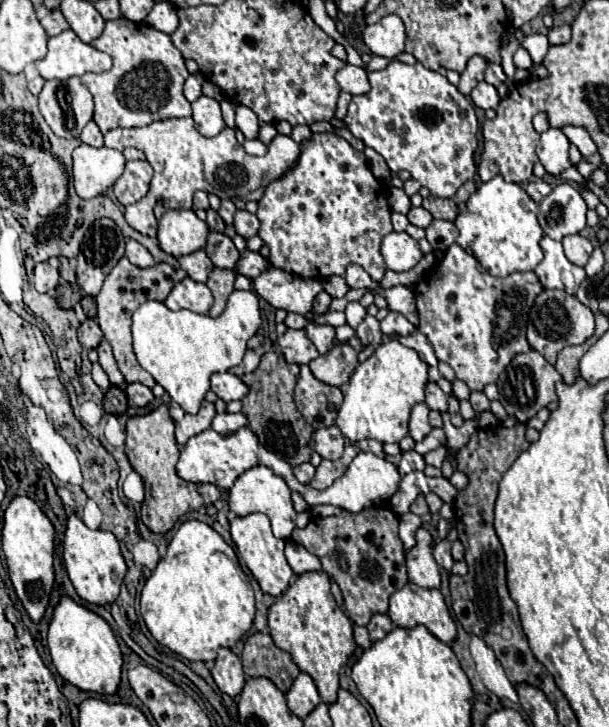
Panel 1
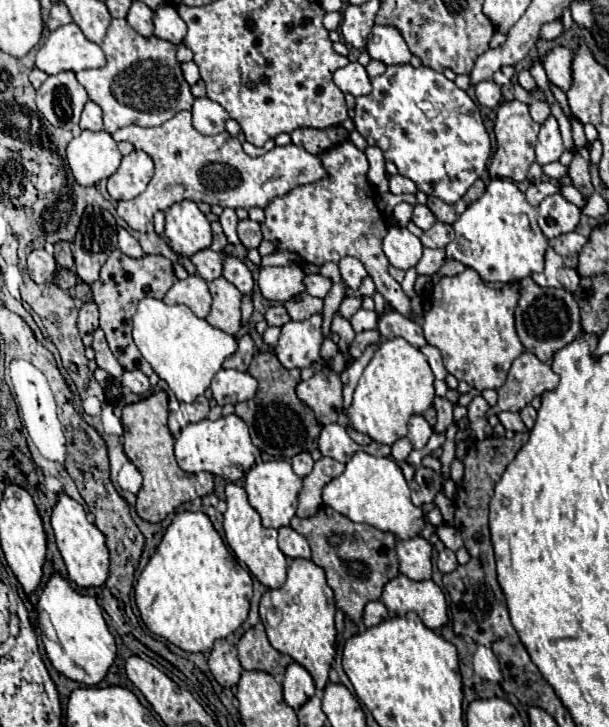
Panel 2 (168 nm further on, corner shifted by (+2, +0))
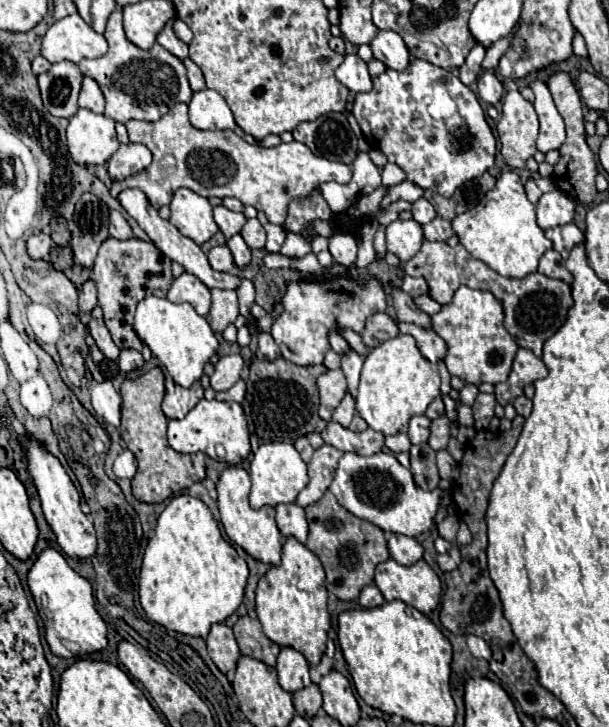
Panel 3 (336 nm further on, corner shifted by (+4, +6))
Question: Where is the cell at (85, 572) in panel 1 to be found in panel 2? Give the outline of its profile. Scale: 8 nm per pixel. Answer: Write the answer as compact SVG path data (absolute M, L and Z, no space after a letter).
M60 494L52 510L52 528L56 534L58 550L68 568L70 580L76 582L76 586L80 588L90 588L90 586L102 588L110 574L110 552L106 546L106 536L86 518L84 508L70 496Z

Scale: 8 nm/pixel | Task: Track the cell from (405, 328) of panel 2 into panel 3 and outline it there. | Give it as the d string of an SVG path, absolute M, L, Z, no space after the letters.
M398 322L400 326L400 332L402 334L410 334L416 338L418 342L418 348L420 352L424 354L426 360L430 360L432 364L438 364L440 360L444 360L446 356L446 342L432 330L424 330L424 328L418 328L418 326L412 326L412 324L406 324L406 322Z

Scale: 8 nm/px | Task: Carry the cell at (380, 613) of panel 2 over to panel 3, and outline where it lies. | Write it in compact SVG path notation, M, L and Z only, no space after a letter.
M368 584L362 588L360 592L360 606L362 608L372 608L372 606L380 606L384 602L380 590L374 584Z

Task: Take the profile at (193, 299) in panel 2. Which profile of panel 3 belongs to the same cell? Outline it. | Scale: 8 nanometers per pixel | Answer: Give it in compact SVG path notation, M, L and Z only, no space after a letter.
M184 272L172 282L168 290L168 300L174 304L188 302L200 316L206 316L210 310L210 290L194 274L188 272Z

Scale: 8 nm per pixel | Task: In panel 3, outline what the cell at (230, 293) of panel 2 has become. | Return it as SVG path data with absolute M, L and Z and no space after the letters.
M212 290L212 308L206 316L210 328L216 334L222 334L222 330L232 324L238 316L238 296L234 290Z

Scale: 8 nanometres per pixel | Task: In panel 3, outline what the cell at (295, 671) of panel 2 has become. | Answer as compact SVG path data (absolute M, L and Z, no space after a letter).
M282 648L278 654L278 662L276 662L276 672L278 672L278 682L284 690L294 692L298 688L304 688L310 684L310 676L308 676L308 662L306 658L294 650L294 648Z

